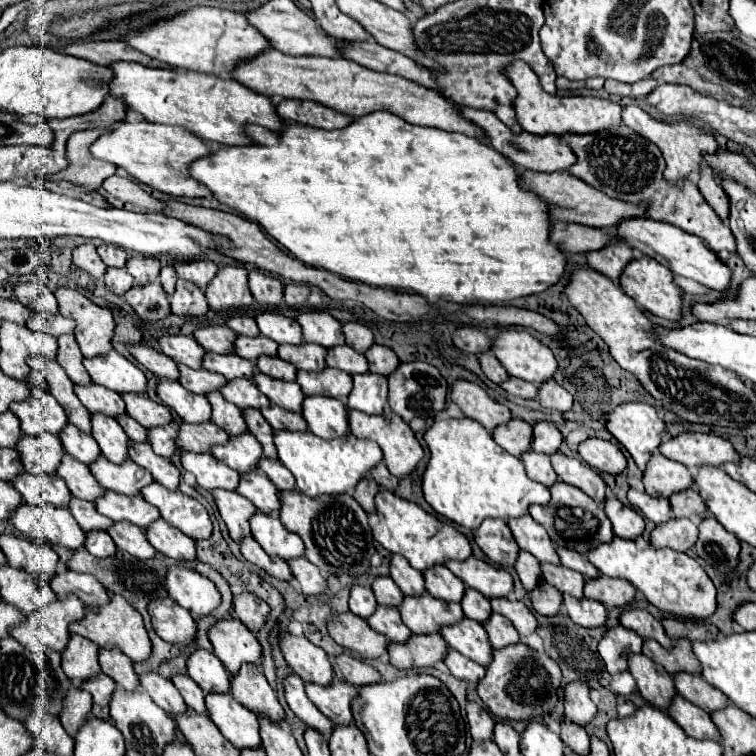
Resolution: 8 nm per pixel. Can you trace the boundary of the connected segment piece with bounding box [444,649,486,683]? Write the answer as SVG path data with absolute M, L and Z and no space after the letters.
M448 649L446 657L444 657L444 665L448 667L448 671L458 677L458 679L464 679L464 681L472 681L472 683L478 683L484 675L486 675L486 669L470 659L466 659L464 655L460 655L458 651L454 649Z

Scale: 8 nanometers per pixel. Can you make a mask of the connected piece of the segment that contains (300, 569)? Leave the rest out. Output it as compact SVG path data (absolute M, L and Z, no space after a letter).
M296 557L294 561L288 561L290 571L294 573L296 581L302 587L304 595L320 595L326 589L326 579L324 575L306 559L306 557Z

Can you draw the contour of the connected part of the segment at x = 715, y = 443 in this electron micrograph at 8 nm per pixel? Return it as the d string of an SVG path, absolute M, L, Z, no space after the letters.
M678 433L658 447L668 459L674 459L688 469L700 465L724 465L728 461L740 461L732 443L712 433Z

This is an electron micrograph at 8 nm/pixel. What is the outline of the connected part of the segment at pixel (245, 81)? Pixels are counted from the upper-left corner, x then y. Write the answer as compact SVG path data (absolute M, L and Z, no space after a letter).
M268 49L260 57L238 65L232 71L232 77L238 83L250 87L252 91L258 91L268 97L282 95L286 99L310 99L350 117L362 117L372 111L390 111L412 125L438 127L444 131L458 131L476 139L484 139L482 133L470 121L464 121L460 111L436 91L420 87L408 79L390 73L370 71L344 57L292 57L276 49Z

